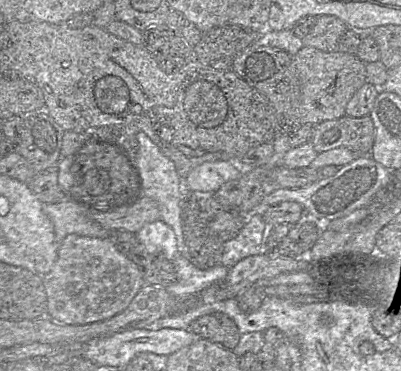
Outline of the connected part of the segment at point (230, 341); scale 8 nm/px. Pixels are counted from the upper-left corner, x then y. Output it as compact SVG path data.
M220 312L197 318L190 324L189 330L199 338L205 338L230 350L237 346L241 335L235 322Z

